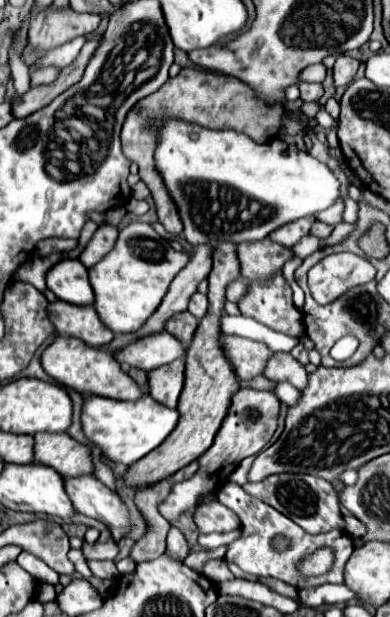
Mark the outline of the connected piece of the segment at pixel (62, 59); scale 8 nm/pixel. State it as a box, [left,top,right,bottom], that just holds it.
[32,36,84,70]

